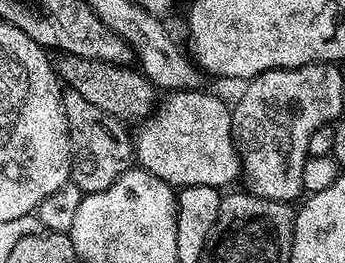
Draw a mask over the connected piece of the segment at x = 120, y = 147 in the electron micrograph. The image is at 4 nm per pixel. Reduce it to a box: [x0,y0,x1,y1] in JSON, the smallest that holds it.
[64,91,134,193]

